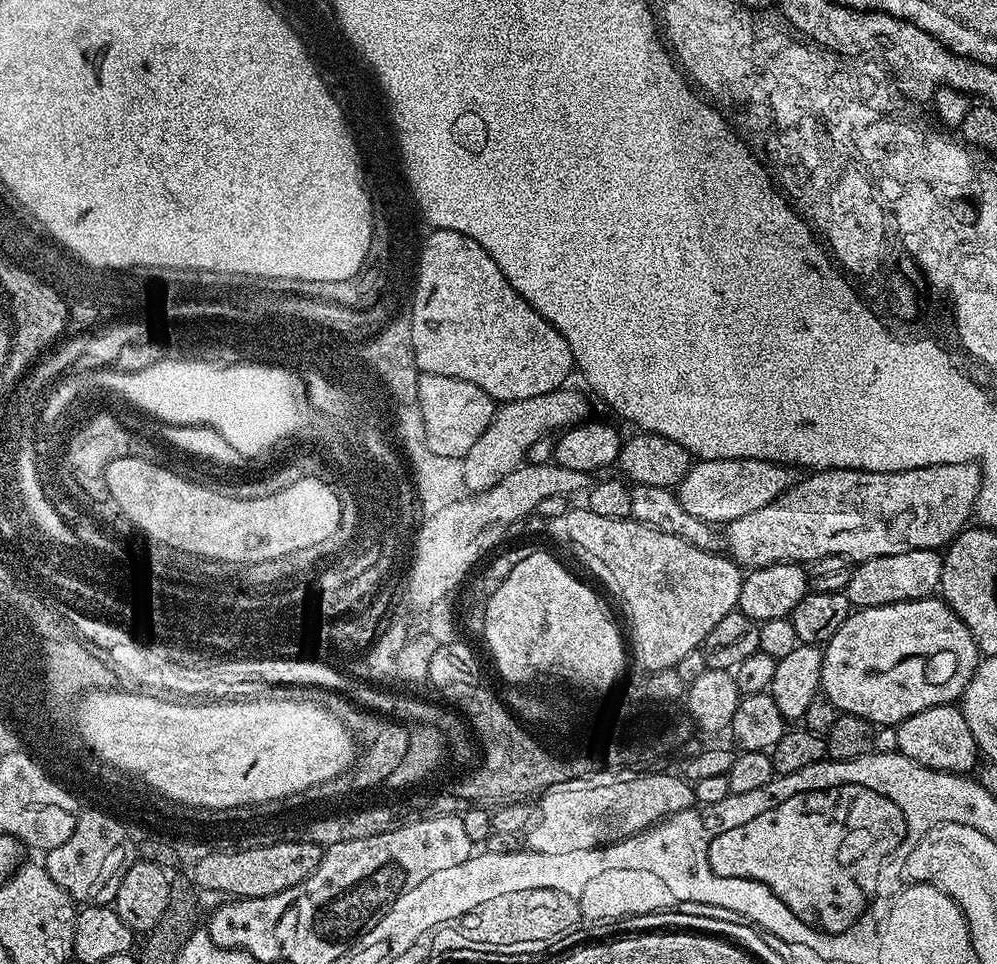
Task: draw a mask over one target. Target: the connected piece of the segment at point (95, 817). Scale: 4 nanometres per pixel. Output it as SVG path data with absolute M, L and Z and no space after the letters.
M96 808L89 812L88 809L81 811L74 834L70 834L62 846L52 848L43 857L42 866L50 878L54 878L54 882L58 882L58 886L62 886L77 905L111 905L118 894L118 886L122 886L126 870L137 859L136 844L128 833L129 825L121 820L115 820L110 813L99 812Z

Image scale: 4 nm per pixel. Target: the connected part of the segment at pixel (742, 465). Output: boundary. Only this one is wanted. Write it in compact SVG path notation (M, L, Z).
M726 458L725 460L697 459L692 469L675 489L686 514L702 518L713 526L726 526L754 510L762 510L794 483L793 469L786 464L775 464L758 458Z

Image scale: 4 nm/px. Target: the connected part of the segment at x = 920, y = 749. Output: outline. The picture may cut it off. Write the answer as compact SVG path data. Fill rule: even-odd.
M955 703L939 704L930 710L922 710L895 727L898 730L896 751L922 766L949 774L968 774L977 767L978 749L974 734L970 734L970 726L966 726L966 718Z

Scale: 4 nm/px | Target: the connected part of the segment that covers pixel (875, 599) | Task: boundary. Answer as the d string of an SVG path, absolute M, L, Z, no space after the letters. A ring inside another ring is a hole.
M935 548L906 550L906 554L886 554L882 558L861 560L850 574L846 589L849 605L853 609L886 606L907 600L927 600L939 589L944 557Z

